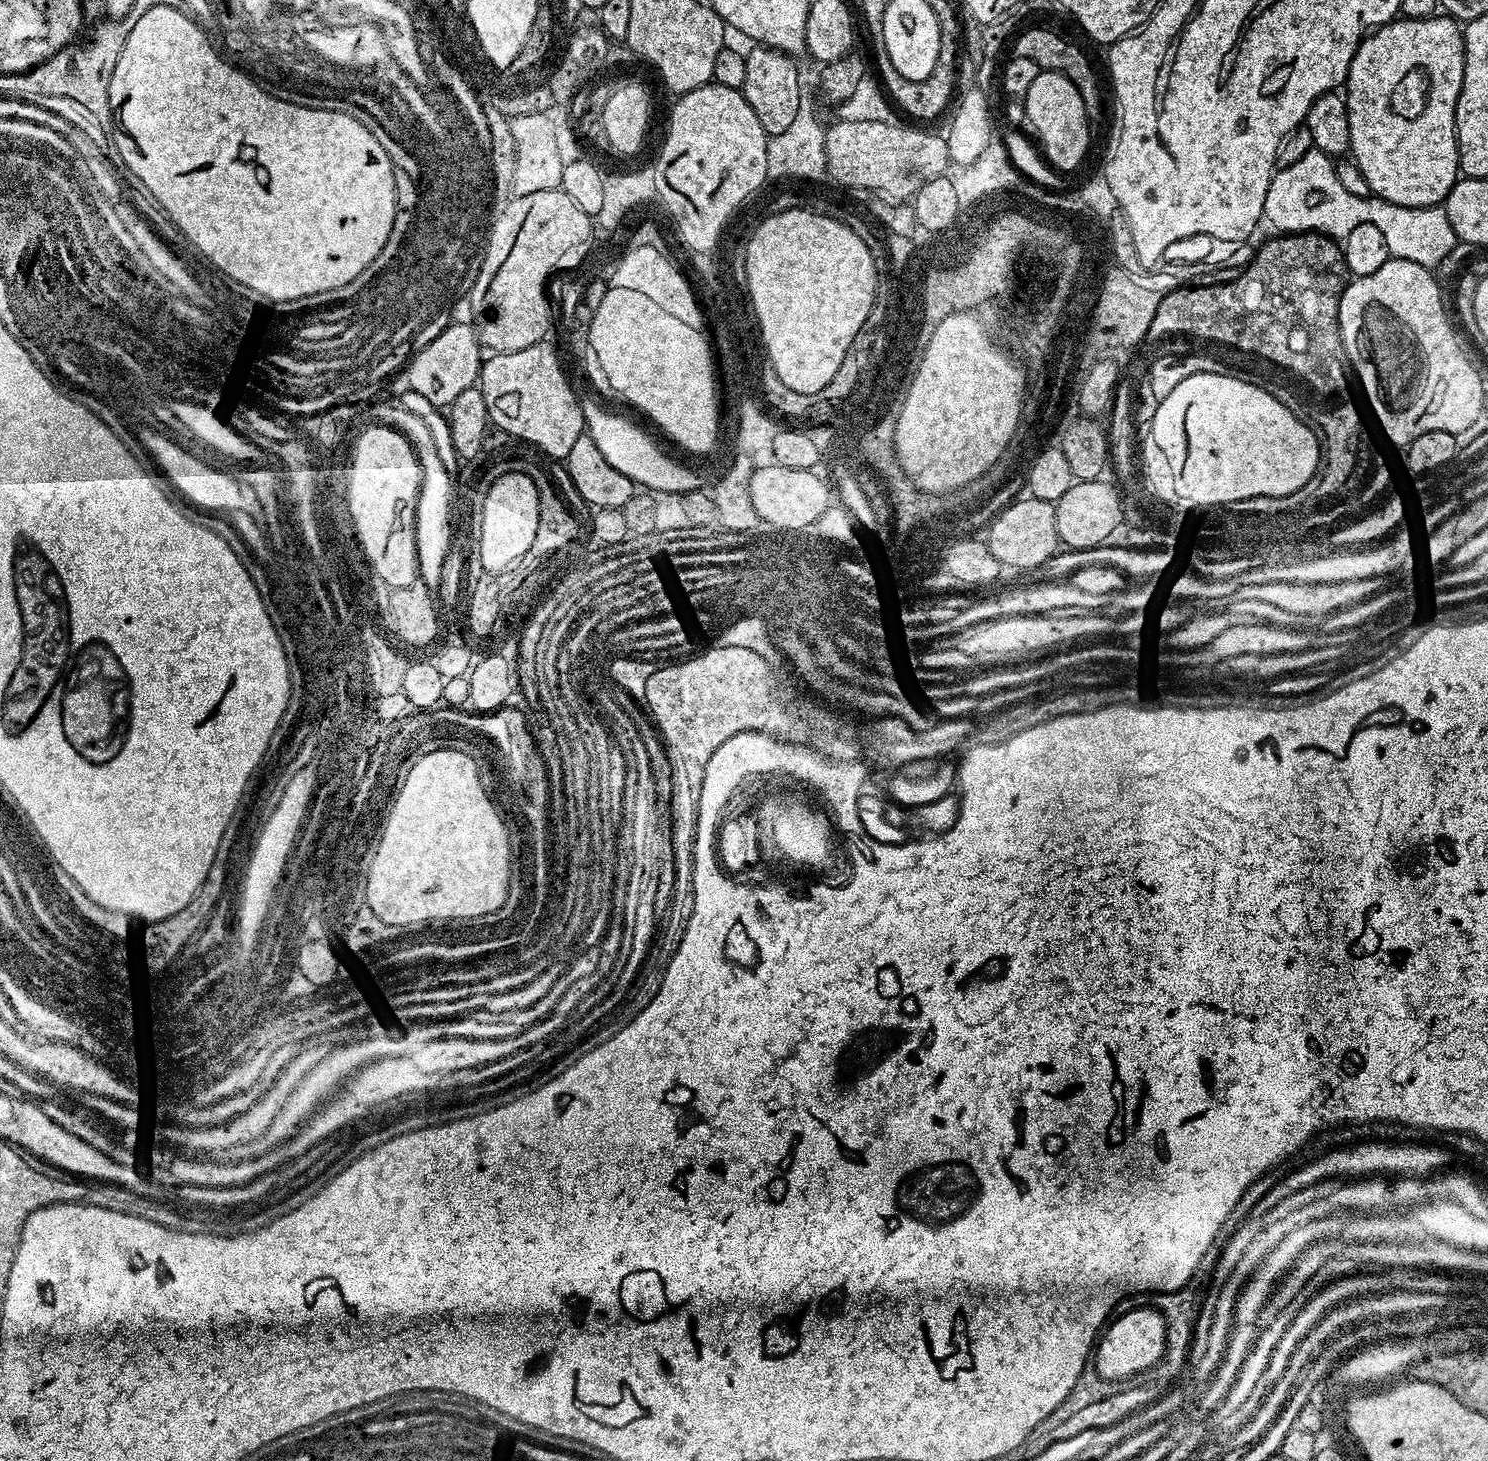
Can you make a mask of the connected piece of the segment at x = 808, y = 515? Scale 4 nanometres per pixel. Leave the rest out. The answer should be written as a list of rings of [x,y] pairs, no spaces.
[[[768,462],[765,468],[757,467],[749,484],[750,502],[765,525],[773,524],[788,534],[796,534],[799,528],[811,529],[816,520],[830,505],[828,488],[819,476],[819,471],[790,470],[775,462]]]

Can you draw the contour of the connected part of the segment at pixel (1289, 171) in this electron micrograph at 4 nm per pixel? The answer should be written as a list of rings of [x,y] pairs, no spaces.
[[[1315,150],[1273,175],[1266,190],[1263,219],[1269,220],[1280,234],[1319,232],[1333,238],[1348,236],[1354,226],[1373,224],[1386,237],[1389,257],[1409,260],[1429,270],[1434,270],[1457,244],[1454,226],[1450,226],[1444,207],[1403,208],[1372,196],[1358,198],[1358,194],[1350,194],[1338,182],[1333,157]]]

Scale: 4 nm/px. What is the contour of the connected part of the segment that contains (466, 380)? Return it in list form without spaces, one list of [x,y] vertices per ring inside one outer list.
[[[451,323],[447,328],[439,333],[424,348],[419,349],[409,361],[411,368],[420,368],[416,376],[420,380],[432,380],[432,384],[420,384],[416,389],[418,394],[426,398],[435,408],[446,408],[452,404],[454,398],[458,398],[462,391],[473,387],[480,375],[480,365],[482,363],[482,346],[475,329],[468,323]]]

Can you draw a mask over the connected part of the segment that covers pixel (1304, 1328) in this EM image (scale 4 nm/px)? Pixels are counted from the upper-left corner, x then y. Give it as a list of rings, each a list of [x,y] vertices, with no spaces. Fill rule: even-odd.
[[[1414,1268],[1391,1269],[1391,1271],[1387,1273],[1388,1284],[1384,1280],[1379,1280],[1376,1276],[1362,1275],[1364,1274],[1348,1275],[1325,1283],[1323,1287],[1315,1289],[1315,1291],[1307,1297],[1302,1308],[1298,1310],[1298,1314],[1294,1315],[1294,1320],[1290,1322],[1290,1326],[1286,1327],[1282,1338],[1278,1339],[1278,1344],[1274,1348],[1273,1354],[1270,1355],[1269,1365],[1266,1366],[1266,1370],[1262,1373],[1262,1375],[1264,1375],[1264,1388],[1272,1388],[1274,1384],[1278,1382],[1283,1371],[1286,1370],[1287,1363],[1290,1362],[1290,1356],[1294,1354],[1294,1348],[1298,1346],[1307,1332],[1332,1308],[1344,1304],[1348,1300],[1353,1300],[1356,1297],[1366,1296],[1369,1293],[1387,1292],[1389,1289],[1400,1291],[1405,1290],[1405,1288],[1421,1288],[1444,1291],[1446,1283],[1450,1281],[1447,1275],[1441,1274],[1439,1271],[1417,1270]]]

